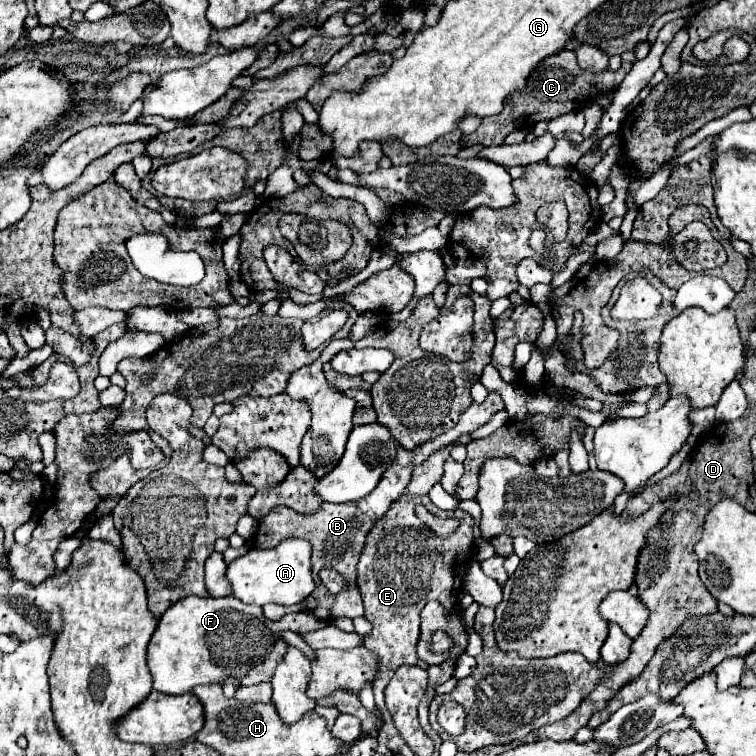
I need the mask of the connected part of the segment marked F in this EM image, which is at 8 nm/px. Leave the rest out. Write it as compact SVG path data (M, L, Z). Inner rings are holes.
M233 596L183 598L183 602L177 602L163 614L159 628L149 642L147 662L153 674L153 688L163 694L185 694L197 684L225 684L225 680L231 676L243 678L255 664L263 662L275 642L277 634L271 630L269 618L263 616L263 610L259 606L247 606Z

